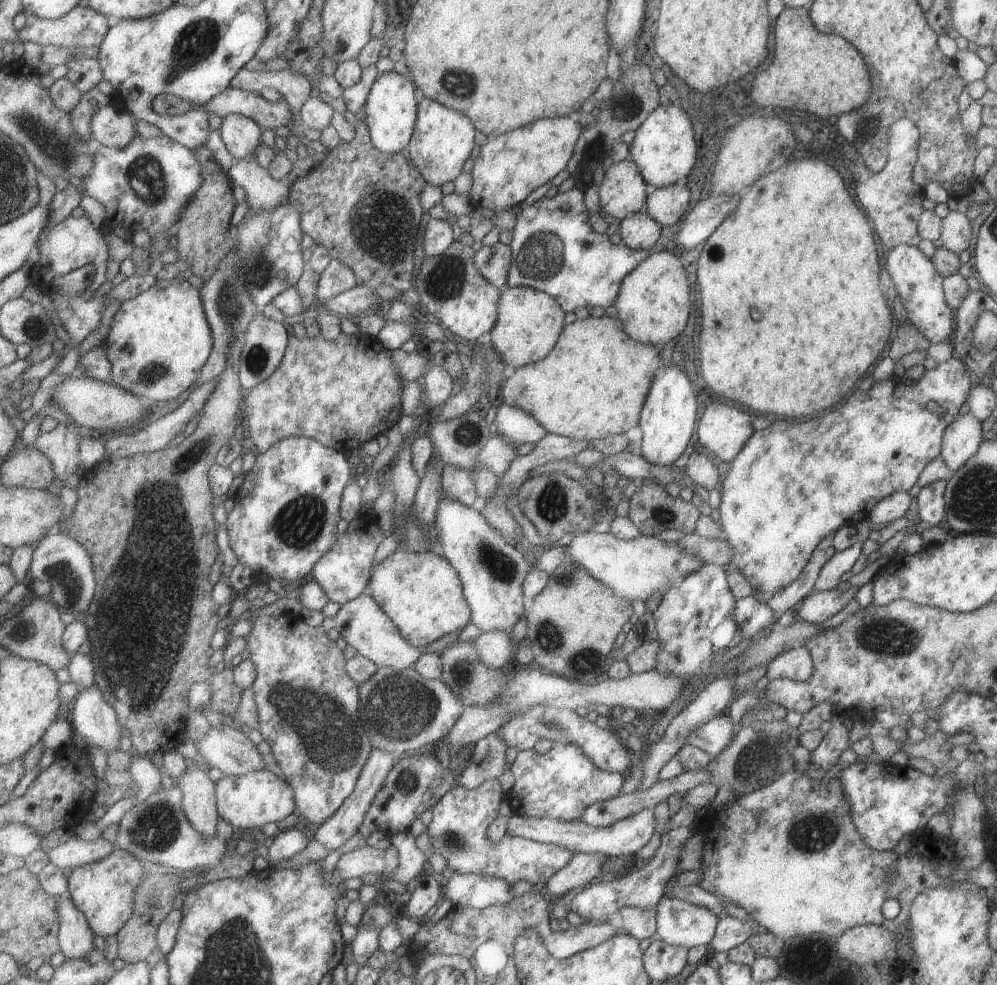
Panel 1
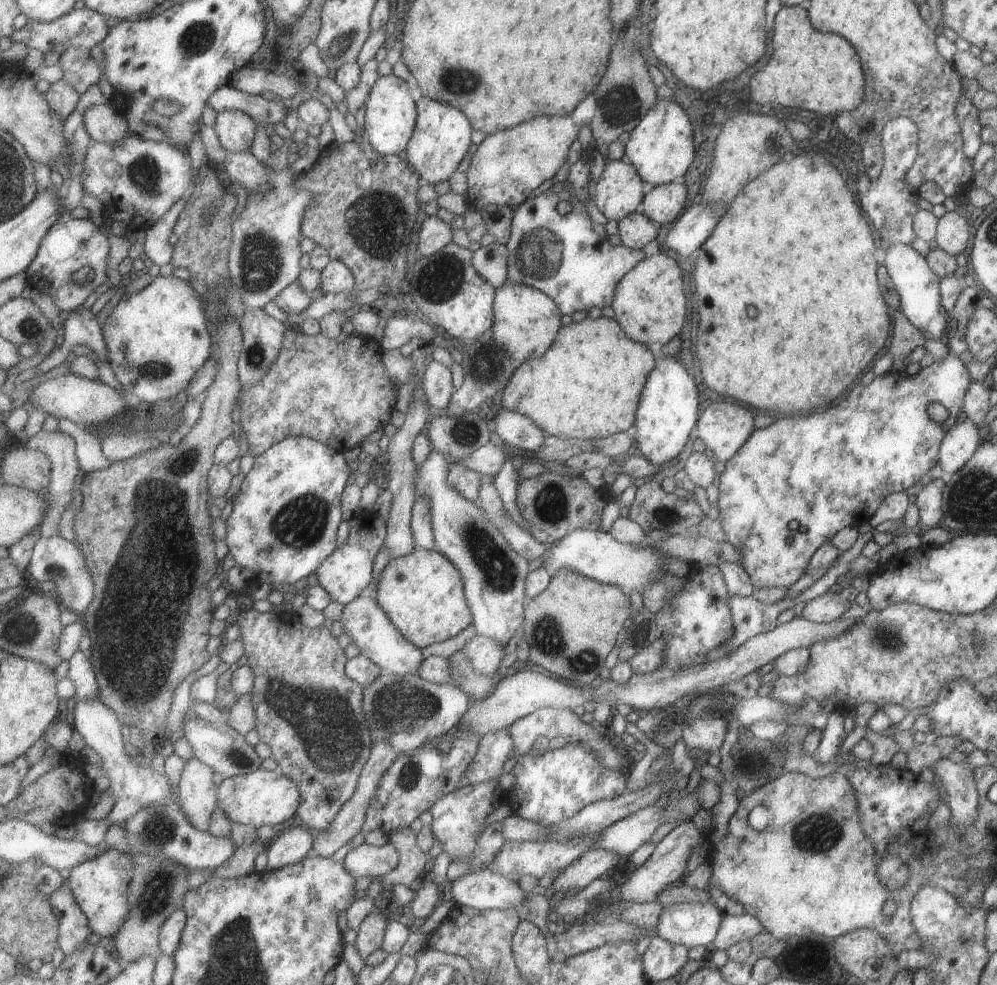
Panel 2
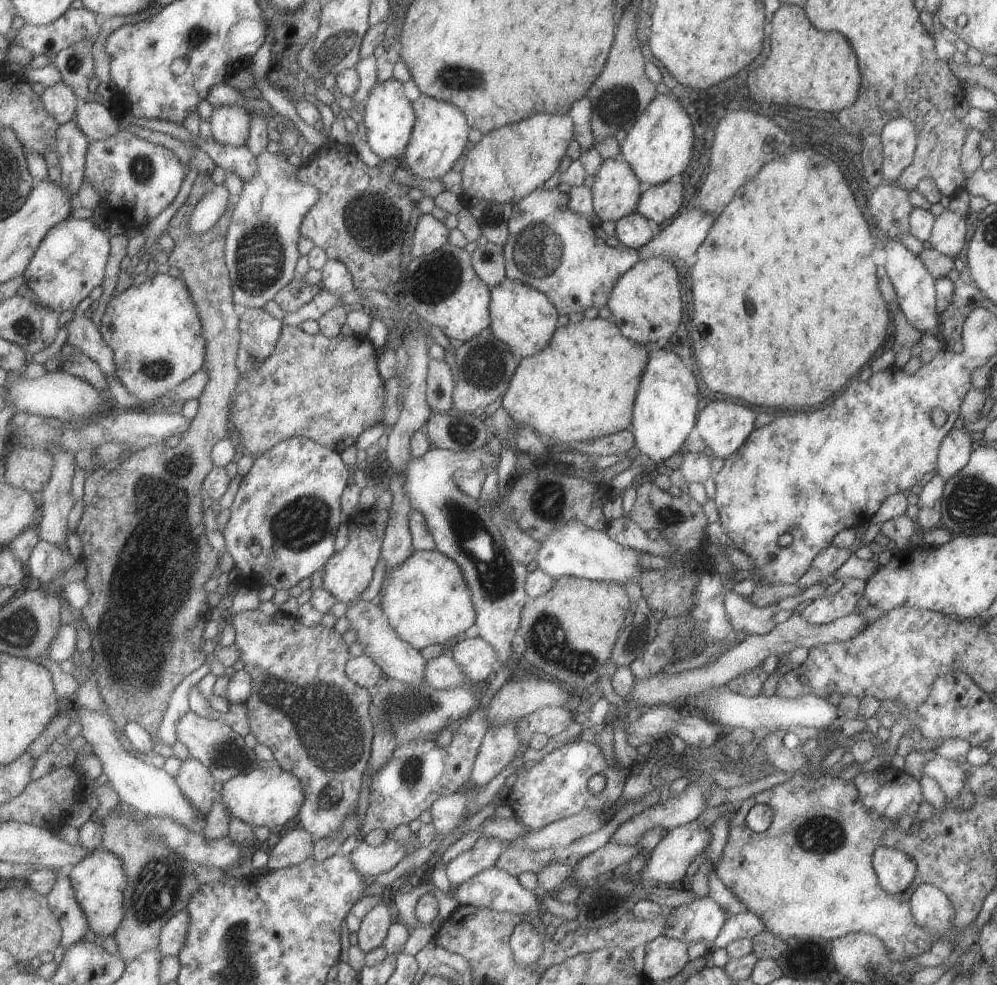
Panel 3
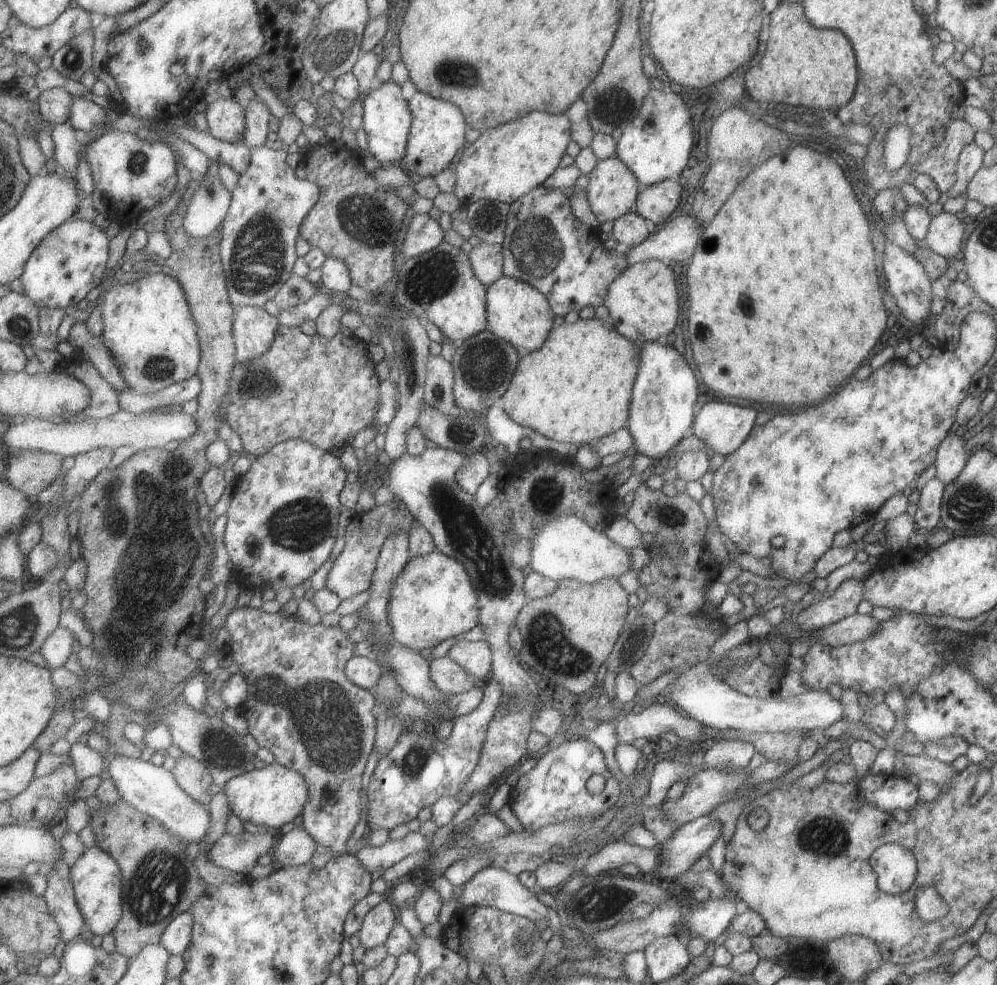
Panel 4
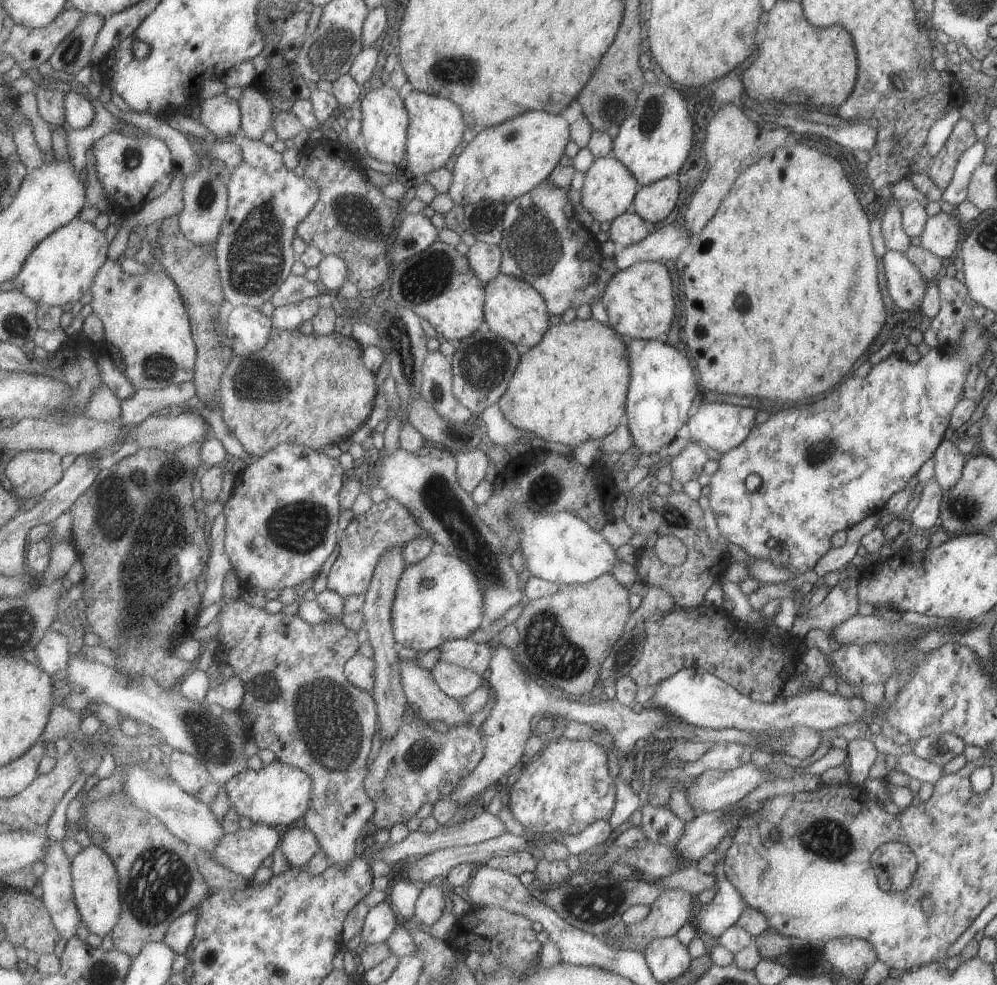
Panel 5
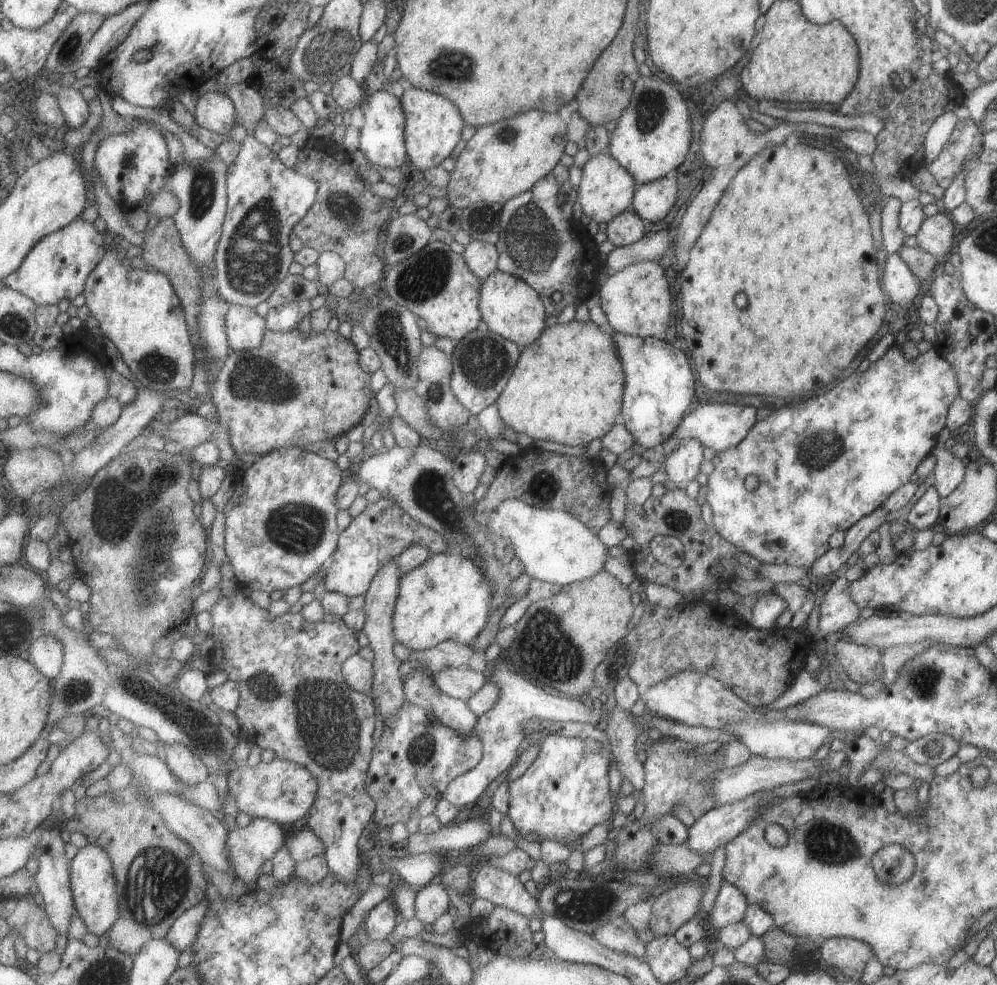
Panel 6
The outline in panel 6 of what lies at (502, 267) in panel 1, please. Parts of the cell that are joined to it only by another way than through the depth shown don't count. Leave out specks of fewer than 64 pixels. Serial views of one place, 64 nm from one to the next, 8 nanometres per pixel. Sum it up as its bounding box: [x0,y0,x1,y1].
[463,239,500,281]

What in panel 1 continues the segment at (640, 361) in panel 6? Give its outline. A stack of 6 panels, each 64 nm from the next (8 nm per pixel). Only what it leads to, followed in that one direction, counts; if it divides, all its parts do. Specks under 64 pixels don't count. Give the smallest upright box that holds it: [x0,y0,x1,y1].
[638,365,697,466]

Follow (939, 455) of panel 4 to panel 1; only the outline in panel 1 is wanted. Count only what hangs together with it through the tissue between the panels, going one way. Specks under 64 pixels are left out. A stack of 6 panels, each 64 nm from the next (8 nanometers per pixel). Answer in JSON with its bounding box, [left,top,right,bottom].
[940,414,981,471]

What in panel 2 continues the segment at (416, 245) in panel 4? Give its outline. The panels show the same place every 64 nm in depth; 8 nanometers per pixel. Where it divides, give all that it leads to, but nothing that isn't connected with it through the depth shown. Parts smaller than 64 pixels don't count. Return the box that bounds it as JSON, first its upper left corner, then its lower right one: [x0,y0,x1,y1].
[417,216,454,256]

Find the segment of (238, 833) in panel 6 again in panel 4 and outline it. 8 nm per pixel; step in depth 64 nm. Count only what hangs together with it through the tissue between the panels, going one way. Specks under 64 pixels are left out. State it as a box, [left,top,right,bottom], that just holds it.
[209,828,274,877]

